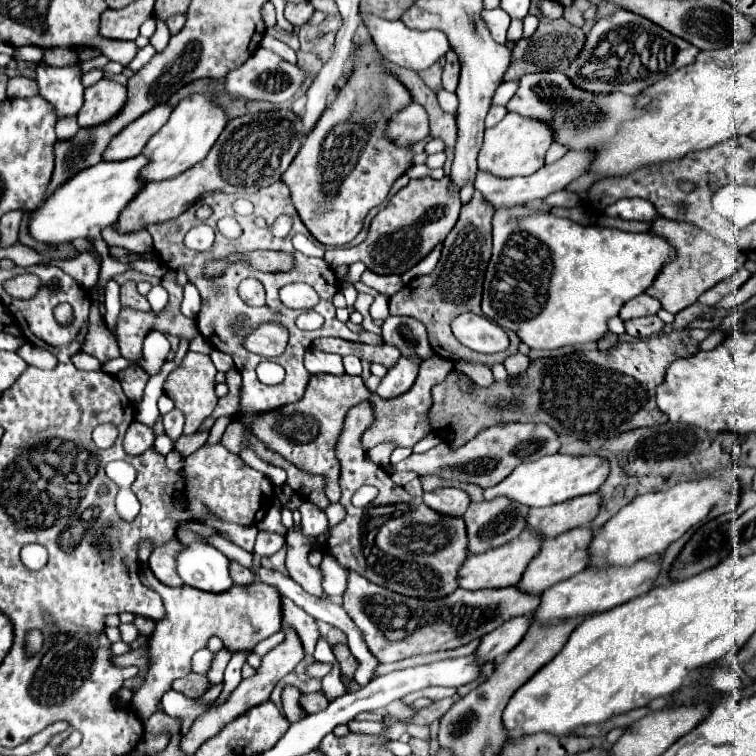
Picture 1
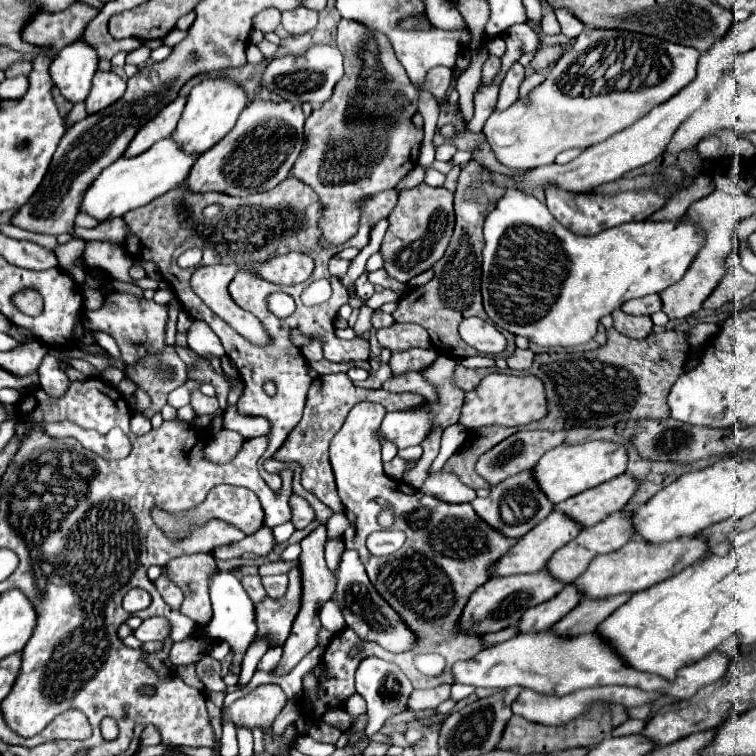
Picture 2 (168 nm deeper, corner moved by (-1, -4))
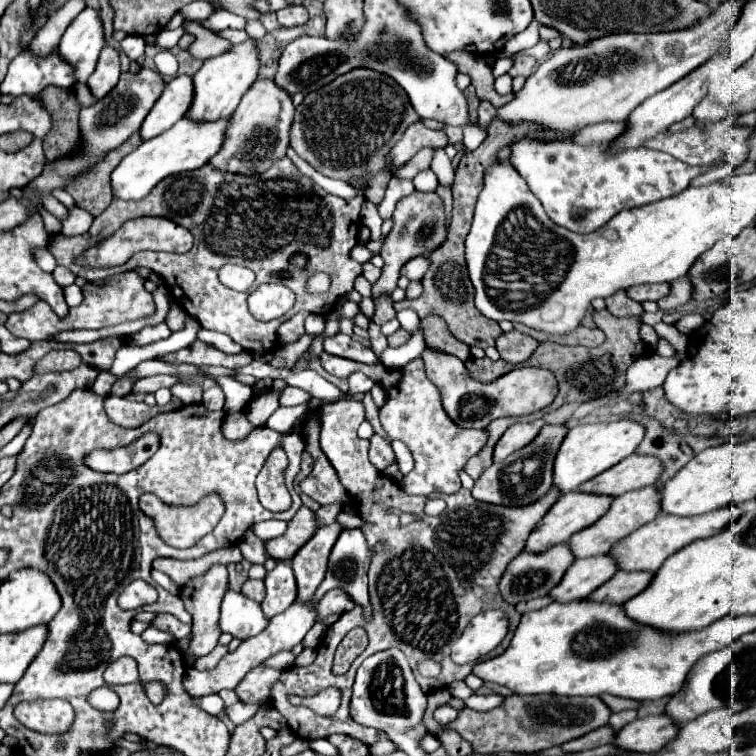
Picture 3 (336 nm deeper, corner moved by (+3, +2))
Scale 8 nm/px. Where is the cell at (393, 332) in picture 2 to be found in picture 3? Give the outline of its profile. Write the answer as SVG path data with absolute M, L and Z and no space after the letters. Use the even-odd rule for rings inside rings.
M373 296L373 302L375 302L375 316L373 316L373 322L375 324L383 324L391 318L395 318L395 310L393 310L393 300L391 296L381 296L381 298L375 298Z

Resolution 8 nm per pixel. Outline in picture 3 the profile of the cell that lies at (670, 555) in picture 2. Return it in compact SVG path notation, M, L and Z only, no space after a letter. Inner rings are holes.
M727 506L727 508L717 508L711 510L707 514L697 514L697 516L675 516L675 514L665 514L661 512L655 520L651 520L649 524L641 526L639 530L635 530L633 534L629 534L627 538L623 538L617 546L613 546L611 554L619 556L619 564L621 570L659 570L663 566L663 562L675 554L677 550L681 550L683 546L691 544L697 538L707 538L713 534L719 534L725 526L729 526L731 520L741 516L741 508L739 506Z

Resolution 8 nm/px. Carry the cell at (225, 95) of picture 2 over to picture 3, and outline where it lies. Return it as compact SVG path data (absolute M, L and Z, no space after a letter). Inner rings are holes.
M247 38L245 42L231 46L227 52L205 60L203 66L197 70L197 74L193 76L195 100L187 112L187 118L197 118L197 120L229 118L235 112L237 104L241 102L243 94L257 80L257 72L259 72L259 50L255 38Z

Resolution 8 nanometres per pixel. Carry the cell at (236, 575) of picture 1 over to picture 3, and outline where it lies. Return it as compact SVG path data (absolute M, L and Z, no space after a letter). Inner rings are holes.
M247 580L241 588L241 592L247 596L247 598L253 598L257 602L263 602L265 598L265 584L263 580Z

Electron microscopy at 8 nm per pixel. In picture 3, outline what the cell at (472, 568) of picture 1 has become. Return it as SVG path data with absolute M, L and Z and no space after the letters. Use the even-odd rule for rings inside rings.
M571 490L567 494L563 494L549 510L549 514L537 524L537 530L533 530L533 534L527 540L525 550L549 550L549 546L557 544L557 542L567 542L575 532L579 532L581 528L587 528L591 524L595 524L609 508L611 508L613 496L607 494L583 494L579 490Z

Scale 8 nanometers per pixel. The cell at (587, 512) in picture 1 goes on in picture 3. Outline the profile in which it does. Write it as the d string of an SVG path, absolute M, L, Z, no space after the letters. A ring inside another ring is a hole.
M631 454L629 458L615 464L611 470L591 478L579 490L593 494L621 496L625 492L637 490L641 486L655 484L661 476L661 460L647 454Z

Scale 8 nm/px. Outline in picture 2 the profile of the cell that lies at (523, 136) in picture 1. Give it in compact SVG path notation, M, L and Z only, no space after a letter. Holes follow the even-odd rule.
M585 28L571 50L567 50L561 60L549 70L545 84L535 88L529 98L520 98L503 112L493 112L483 126L483 134L495 152L495 158L517 170L531 170L537 166L553 164L555 156L569 148L587 148L591 144L603 142L615 132L631 126L639 118L651 112L651 108L667 102L683 86L693 82L697 74L699 52L687 46L677 46L655 36L645 36L627 30L607 30L607 28Z

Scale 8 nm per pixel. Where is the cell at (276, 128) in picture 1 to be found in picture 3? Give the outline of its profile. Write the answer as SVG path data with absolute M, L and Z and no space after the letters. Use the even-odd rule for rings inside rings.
M269 78L255 80L247 94L241 98L235 114L231 116L225 146L221 146L211 164L223 172L233 174L261 174L261 170L271 168L273 160L285 156L293 114L295 106L287 90L283 90L275 80Z

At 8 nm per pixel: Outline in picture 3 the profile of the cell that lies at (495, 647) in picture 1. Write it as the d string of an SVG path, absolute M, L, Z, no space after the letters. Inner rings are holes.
M613 554L577 558L573 566L567 570L565 578L561 580L561 586L557 586L557 590L553 590L551 596L559 602L585 598L601 584L605 584L609 578L613 578L619 572L617 566L619 564L613 558Z

